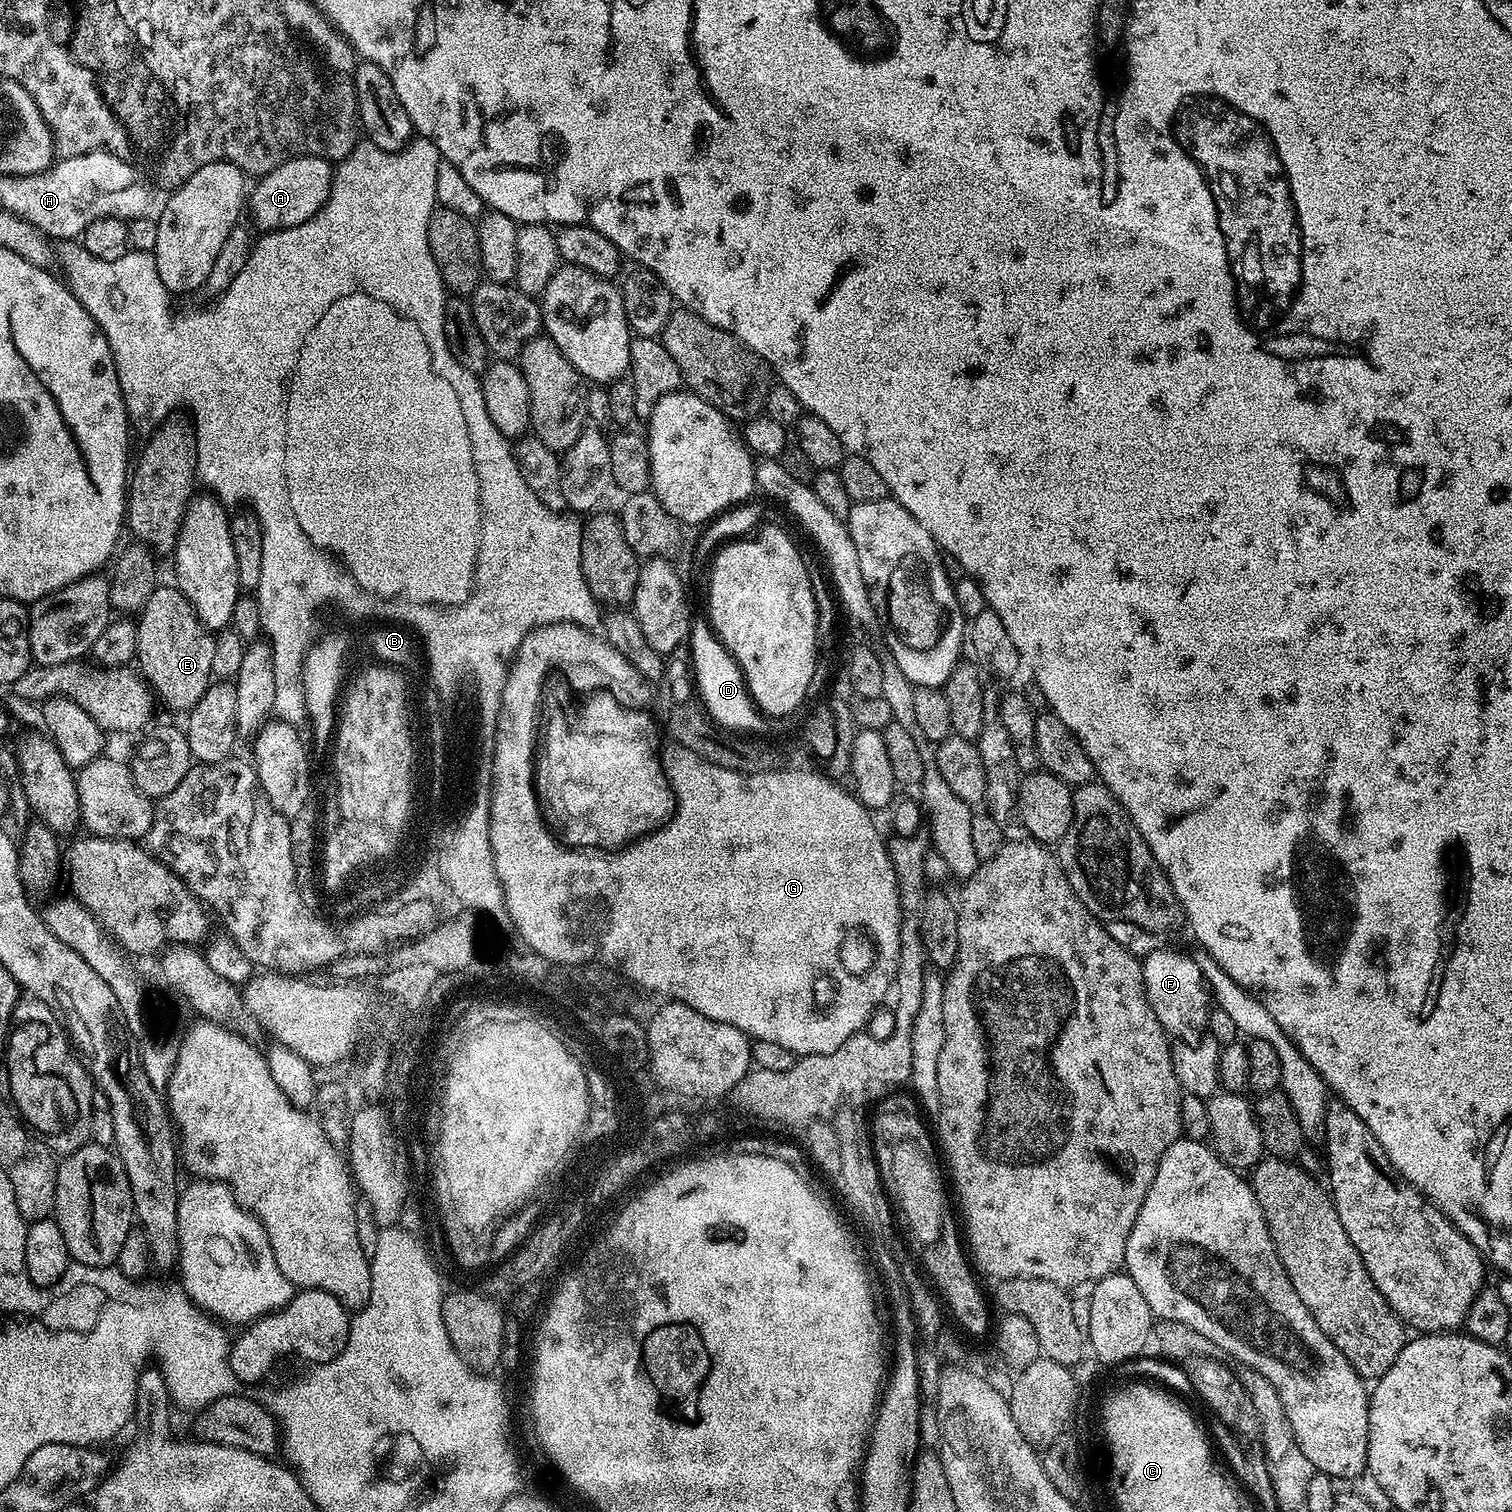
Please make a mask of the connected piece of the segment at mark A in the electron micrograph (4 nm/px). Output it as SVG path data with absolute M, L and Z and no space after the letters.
M303 156L290 162L282 162L282 166L259 177L255 181L256 189L253 192L251 189L250 192L250 212L252 208L253 220L251 223L257 229L260 227L261 233L267 234L277 232L280 228L298 226L314 218L314 214L322 210L332 189L334 183L332 168L333 165L327 160L317 156Z

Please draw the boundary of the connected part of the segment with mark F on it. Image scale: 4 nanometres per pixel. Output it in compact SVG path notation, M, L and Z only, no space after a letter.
M1158 946L1150 955L1143 957L1144 992L1154 1010L1159 1024L1169 1037L1186 1045L1197 1045L1205 1035L1208 1014L1212 1002L1205 979L1198 964L1189 953Z

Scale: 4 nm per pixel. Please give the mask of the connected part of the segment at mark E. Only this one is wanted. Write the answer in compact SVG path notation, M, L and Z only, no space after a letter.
M158 586L146 598L146 606L140 609L136 624L135 663L163 707L165 704L170 711L181 714L192 711L198 698L213 683L215 645L213 633L205 628L179 588Z

